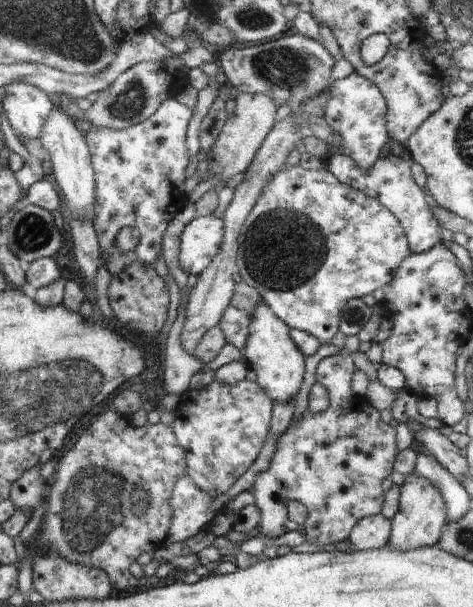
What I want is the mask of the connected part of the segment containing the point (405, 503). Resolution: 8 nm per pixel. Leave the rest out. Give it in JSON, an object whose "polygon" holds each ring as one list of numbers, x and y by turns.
{"polygon":[[413,474,406,476,400,487,399,508,392,520,390,548,405,552,425,546,435,546,441,540,443,526,448,523,447,506,439,488,435,488,427,478]]}

